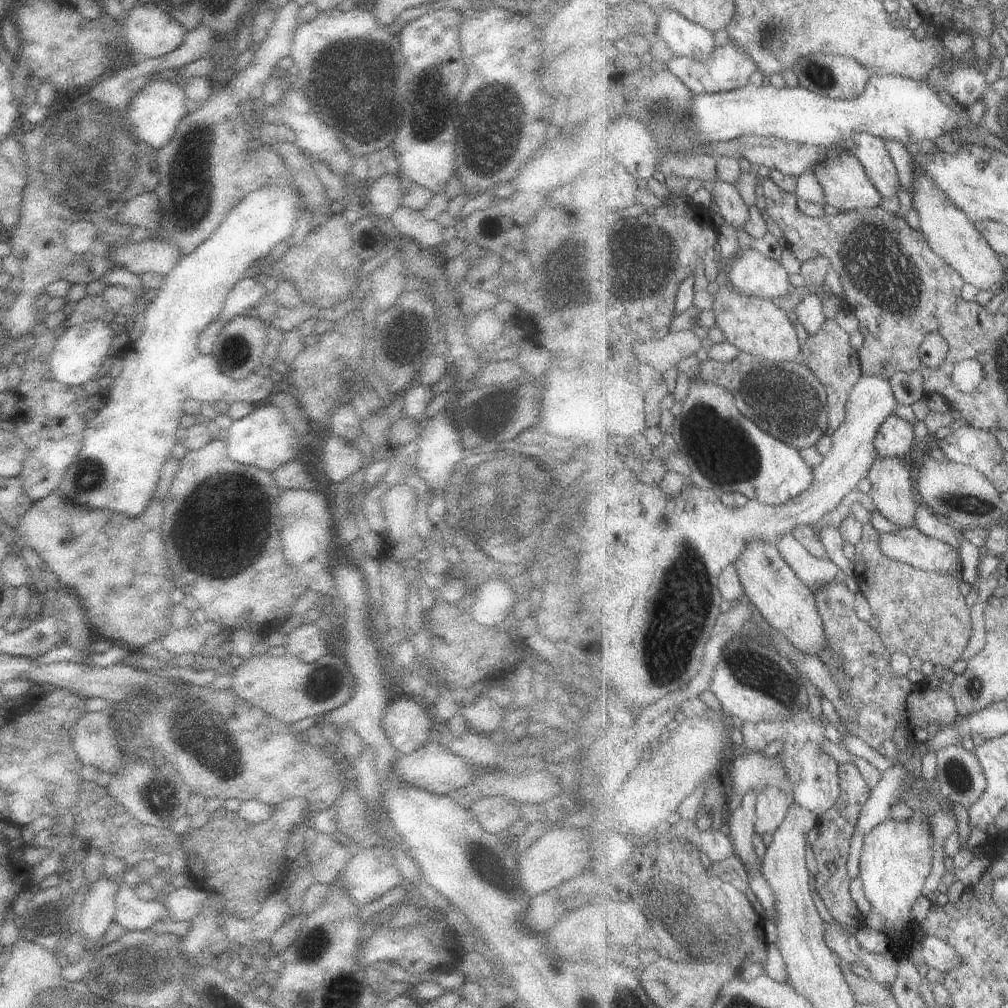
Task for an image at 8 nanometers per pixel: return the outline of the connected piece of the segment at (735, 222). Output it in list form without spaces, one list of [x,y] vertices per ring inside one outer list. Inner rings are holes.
[[[720,178],[709,185],[709,192],[714,196],[725,222],[737,230],[743,230],[743,226],[747,226],[747,222],[749,222],[750,208],[743,202],[742,196],[739,196],[735,185]]]

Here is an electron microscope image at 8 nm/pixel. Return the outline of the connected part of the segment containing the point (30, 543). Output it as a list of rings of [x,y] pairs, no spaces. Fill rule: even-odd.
[[[55,490],[33,503],[7,537],[8,547],[14,543],[17,549],[33,549],[48,570],[71,588],[102,644],[119,642],[136,653],[152,641],[161,642],[169,624],[177,621],[169,598],[174,587],[159,540],[163,504],[153,498],[144,512],[127,520],[123,514],[75,507]]]

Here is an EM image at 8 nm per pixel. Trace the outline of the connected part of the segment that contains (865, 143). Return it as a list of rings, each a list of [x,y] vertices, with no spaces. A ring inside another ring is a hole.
[[[857,133],[846,140],[846,146],[847,152],[861,162],[870,182],[883,198],[896,198],[900,188],[899,174],[885,142],[868,133]]]

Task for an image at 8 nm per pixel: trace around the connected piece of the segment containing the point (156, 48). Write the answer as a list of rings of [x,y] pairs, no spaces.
[[[137,3],[118,26],[134,57],[164,56],[178,48],[186,36],[184,27],[155,3]]]

